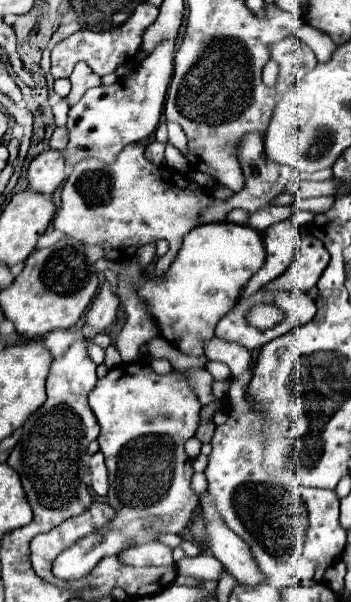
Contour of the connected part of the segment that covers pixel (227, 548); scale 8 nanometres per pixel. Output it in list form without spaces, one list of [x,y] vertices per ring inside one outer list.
[[[209,492],[199,494],[199,502],[201,502],[201,516],[205,520],[209,552],[239,582],[249,584],[249,586],[259,584],[263,580],[263,574],[259,572],[259,568],[257,568],[257,564],[255,564],[255,560],[251,556],[251,550],[219,518],[219,514],[217,514],[217,510],[213,506],[213,498],[209,496]]]

